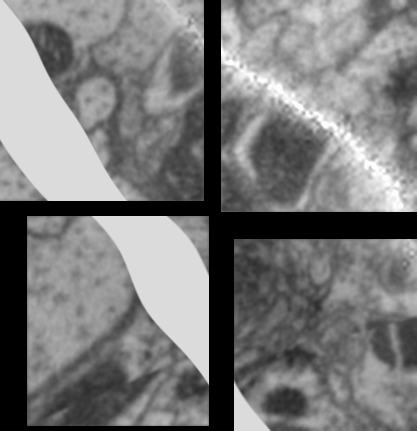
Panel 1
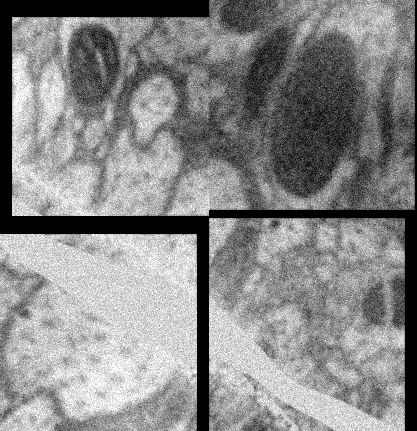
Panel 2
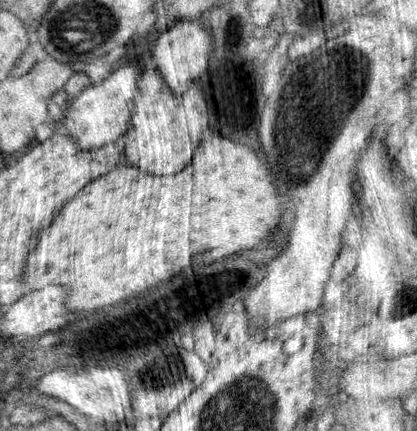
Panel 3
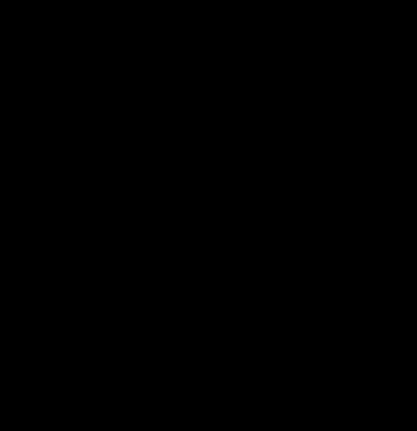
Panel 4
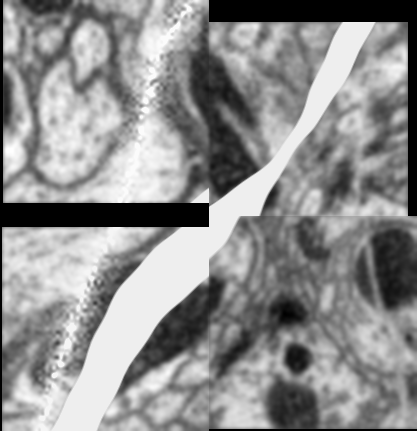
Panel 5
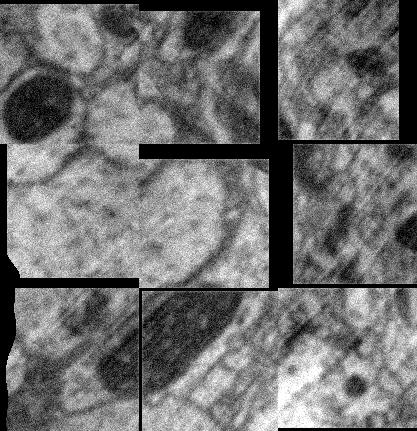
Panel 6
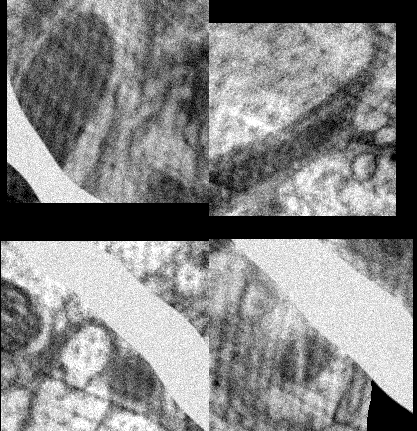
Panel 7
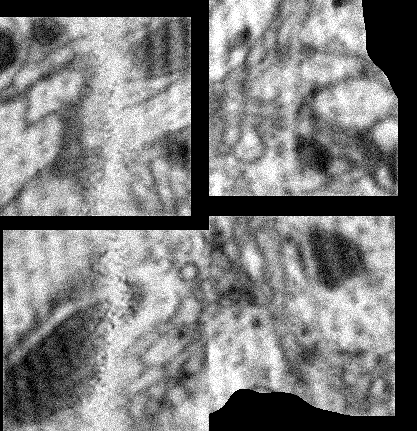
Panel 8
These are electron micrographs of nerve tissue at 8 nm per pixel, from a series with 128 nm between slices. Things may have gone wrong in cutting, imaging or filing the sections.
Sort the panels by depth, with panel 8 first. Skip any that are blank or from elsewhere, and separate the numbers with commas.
8, 6, 5, 1, 2, 7, 3

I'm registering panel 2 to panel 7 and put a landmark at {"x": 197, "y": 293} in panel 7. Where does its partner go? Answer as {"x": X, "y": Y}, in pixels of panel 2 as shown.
{"x": 239, "y": 46}

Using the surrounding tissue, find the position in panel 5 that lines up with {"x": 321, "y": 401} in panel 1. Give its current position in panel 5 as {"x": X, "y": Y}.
{"x": 316, "y": 345}

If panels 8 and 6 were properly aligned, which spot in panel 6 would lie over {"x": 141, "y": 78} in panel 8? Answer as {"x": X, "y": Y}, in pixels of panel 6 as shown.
{"x": 194, "y": 55}

